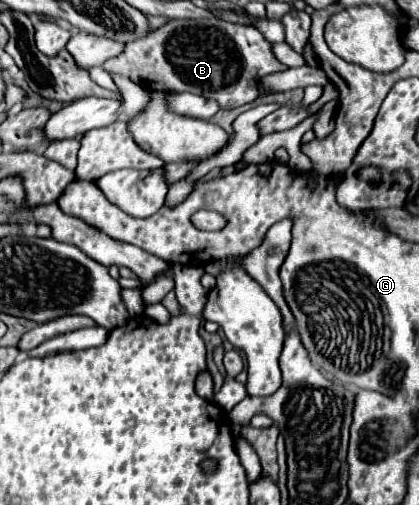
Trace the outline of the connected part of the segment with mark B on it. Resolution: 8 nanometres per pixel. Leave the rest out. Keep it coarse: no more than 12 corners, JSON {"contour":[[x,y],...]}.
{"contour":[[174,19],[102,69],[234,109],[286,67],[254,27]]}

